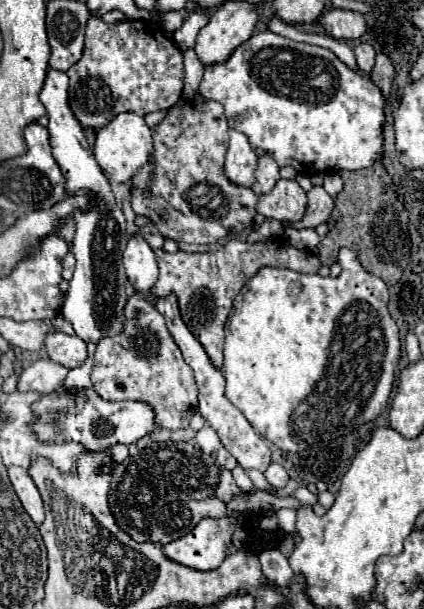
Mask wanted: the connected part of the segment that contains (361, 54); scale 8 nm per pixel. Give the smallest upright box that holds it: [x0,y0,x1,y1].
[353,43,375,73]

